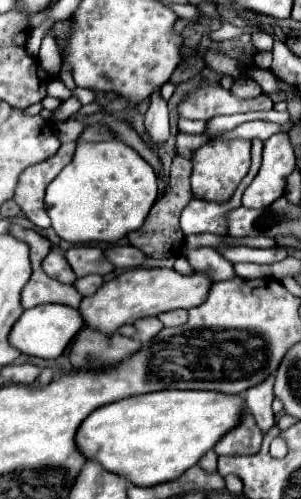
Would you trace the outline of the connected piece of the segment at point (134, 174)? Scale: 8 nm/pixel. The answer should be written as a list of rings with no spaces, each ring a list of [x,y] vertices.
[[[109,140],[77,144],[73,160],[49,184],[45,206],[59,238],[71,244],[115,244],[129,232],[141,228],[155,204],[157,192],[155,170],[125,142]]]

